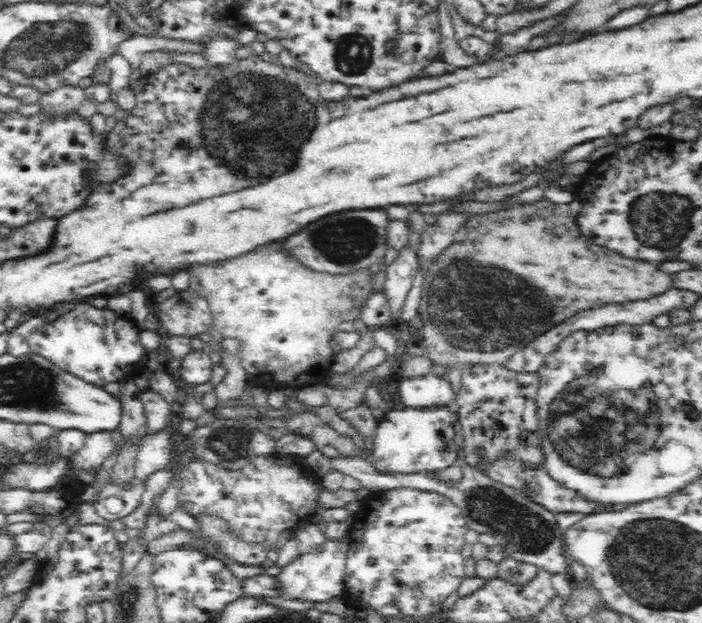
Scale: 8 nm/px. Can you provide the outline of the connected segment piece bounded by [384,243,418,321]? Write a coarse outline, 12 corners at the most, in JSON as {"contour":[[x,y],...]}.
{"contour":[[406,243],[387,264],[384,292],[395,315],[406,302],[418,266]]}

